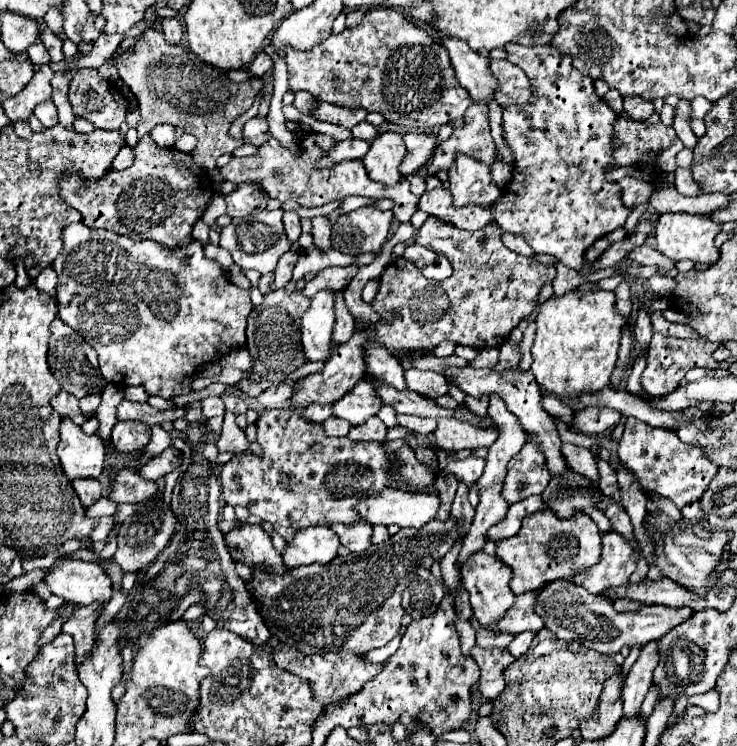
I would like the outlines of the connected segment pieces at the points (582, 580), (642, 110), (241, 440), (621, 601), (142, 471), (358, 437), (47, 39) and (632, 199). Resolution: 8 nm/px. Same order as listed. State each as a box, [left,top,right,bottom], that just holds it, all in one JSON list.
[[572,531,638,596],[624,98,654,122],[216,414,248,452],[614,598,644,612],[138,448,180,480],[348,416,386,442],[40,28,64,62],[616,178,652,208]]

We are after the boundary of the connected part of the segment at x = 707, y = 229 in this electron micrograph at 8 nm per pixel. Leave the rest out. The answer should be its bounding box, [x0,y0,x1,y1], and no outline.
[656,212,720,264]

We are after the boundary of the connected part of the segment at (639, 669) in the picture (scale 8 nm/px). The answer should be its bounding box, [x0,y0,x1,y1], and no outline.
[622,642,658,718]

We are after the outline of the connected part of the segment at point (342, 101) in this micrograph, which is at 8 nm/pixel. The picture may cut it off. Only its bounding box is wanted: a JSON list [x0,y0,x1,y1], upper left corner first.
[286,8,472,132]

